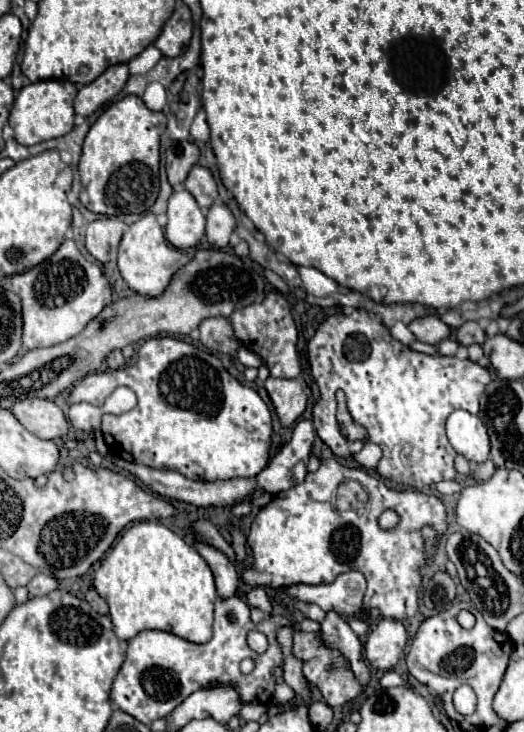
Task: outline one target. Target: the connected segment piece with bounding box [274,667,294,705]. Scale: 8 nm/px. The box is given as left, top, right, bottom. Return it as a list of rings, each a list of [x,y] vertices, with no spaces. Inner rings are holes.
[[[278,667],[278,683],[276,683],[276,693],[274,693],[274,701],[280,705],[280,703],[288,703],[290,699],[294,699],[294,691],[284,683],[284,677],[282,677],[282,667]]]

